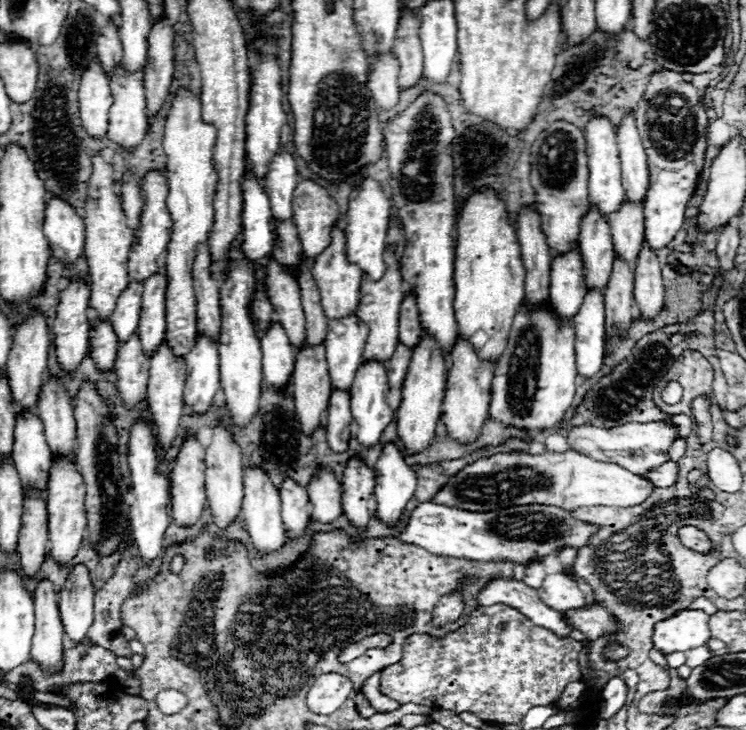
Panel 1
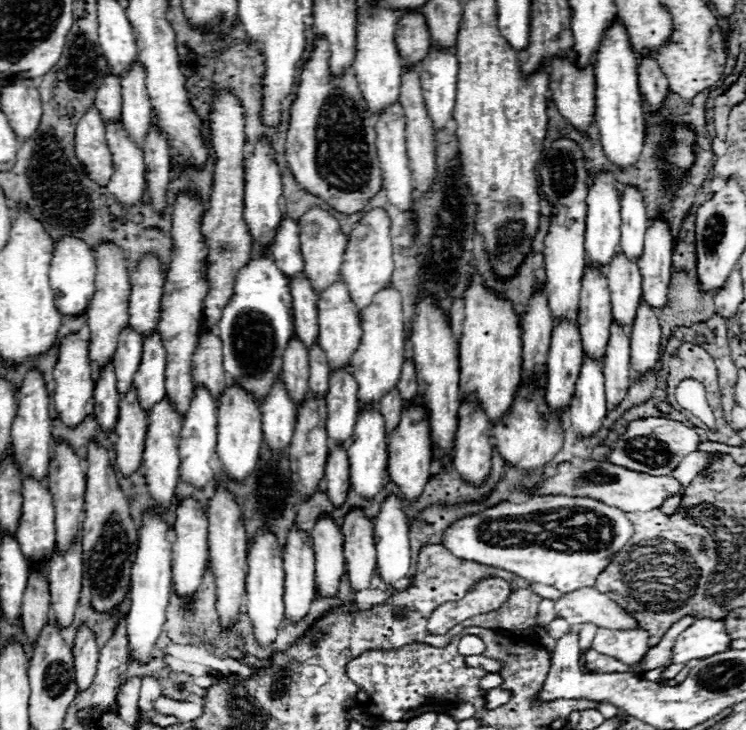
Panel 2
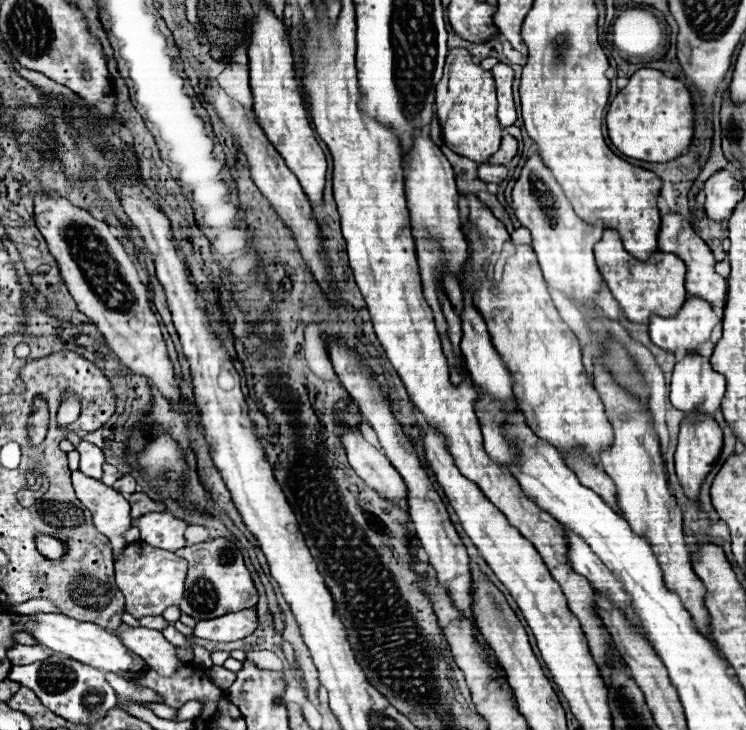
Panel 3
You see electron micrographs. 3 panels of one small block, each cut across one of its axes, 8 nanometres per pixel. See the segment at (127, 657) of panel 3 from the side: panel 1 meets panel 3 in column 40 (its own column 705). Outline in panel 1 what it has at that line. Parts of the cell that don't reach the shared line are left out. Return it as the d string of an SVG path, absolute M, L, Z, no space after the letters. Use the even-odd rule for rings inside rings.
M682 610L672 618L666 618L654 628L654 648L662 654L686 652L706 646L712 638L708 626L708 614L702 610Z

